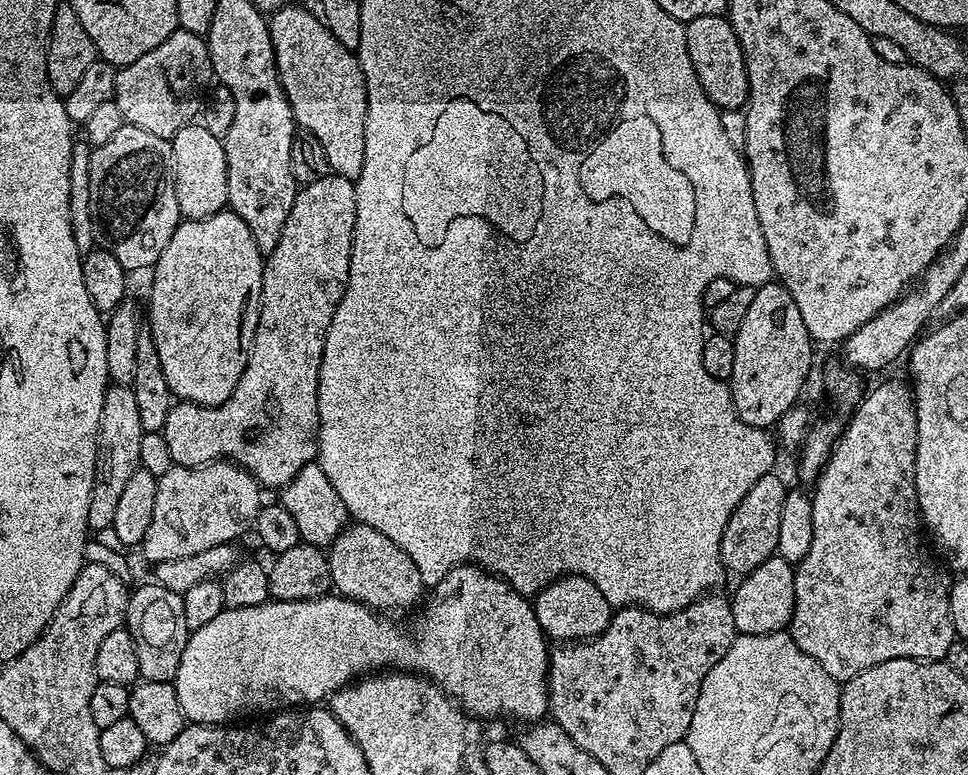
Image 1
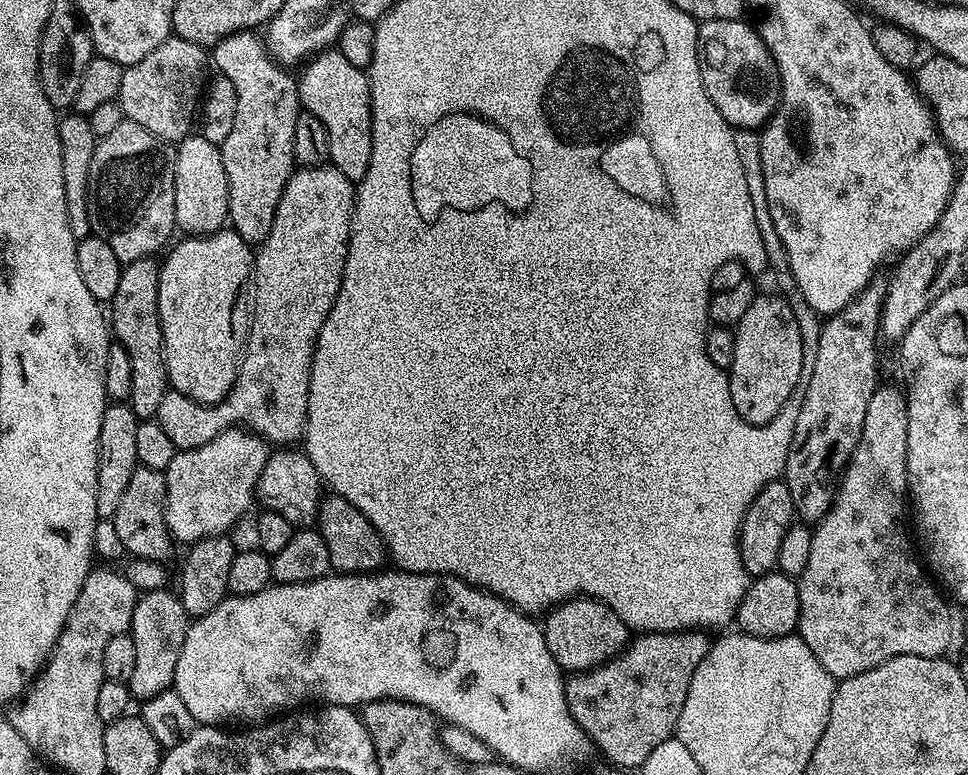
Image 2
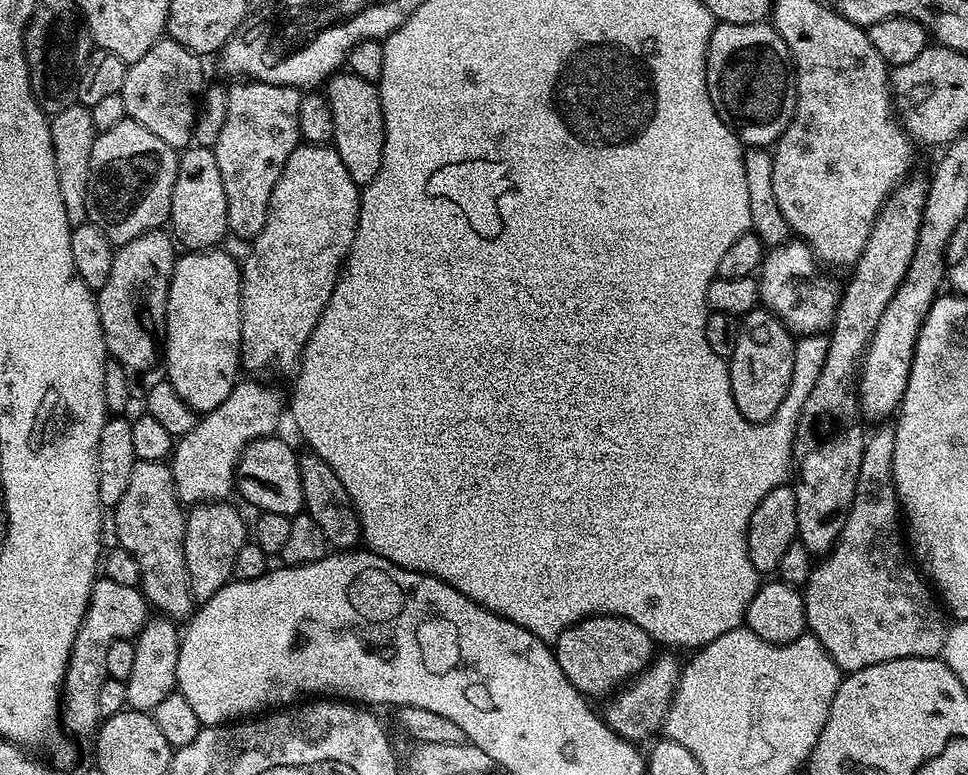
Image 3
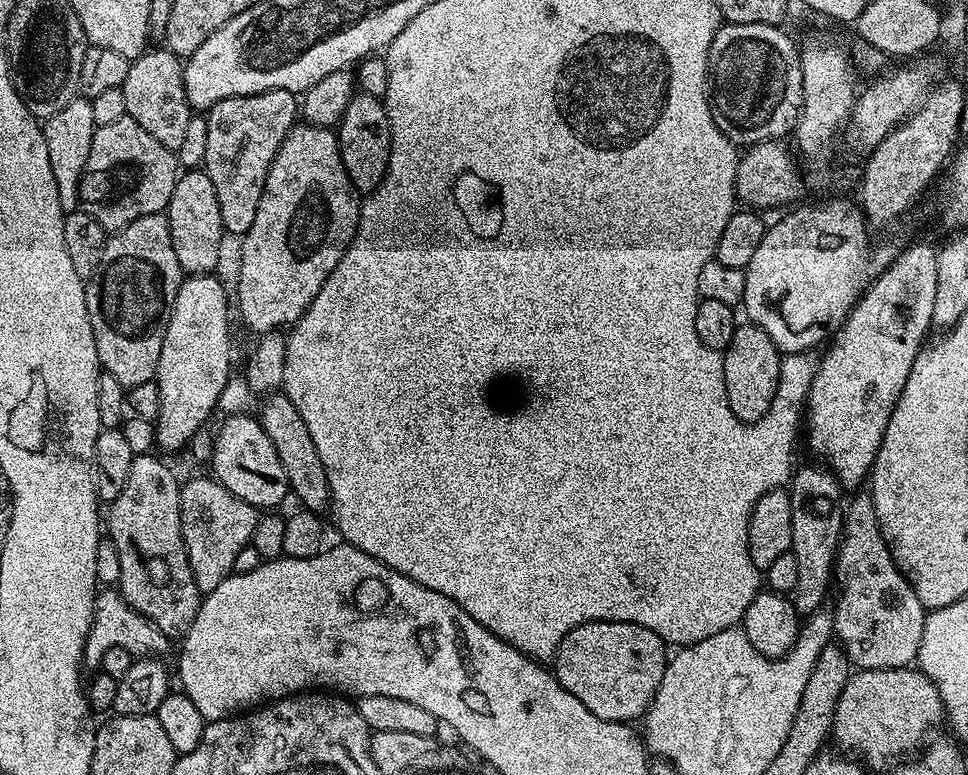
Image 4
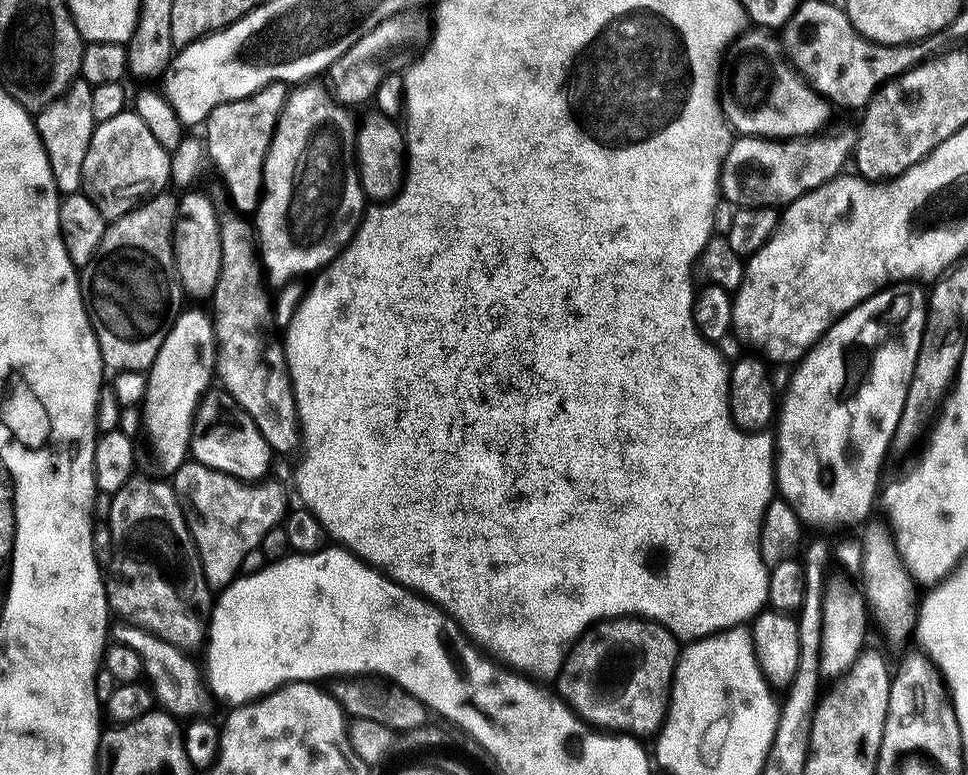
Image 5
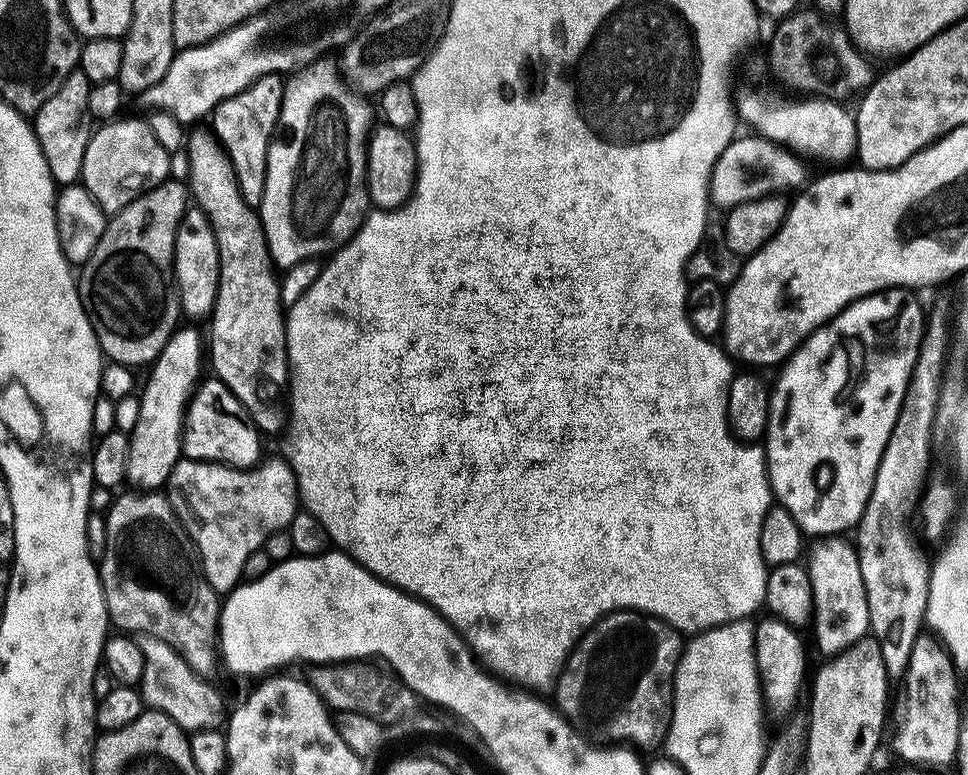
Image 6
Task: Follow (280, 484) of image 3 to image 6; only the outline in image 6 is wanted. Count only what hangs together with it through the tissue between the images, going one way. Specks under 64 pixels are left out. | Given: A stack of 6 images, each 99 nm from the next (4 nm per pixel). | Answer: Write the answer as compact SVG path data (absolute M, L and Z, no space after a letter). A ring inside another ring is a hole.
M206 380L192 392L188 407L184 410L184 426L180 433L181 453L189 460L210 460L213 464L229 464L234 468L255 465L262 456L260 429L248 419L238 398L234 398L232 391L221 380Z

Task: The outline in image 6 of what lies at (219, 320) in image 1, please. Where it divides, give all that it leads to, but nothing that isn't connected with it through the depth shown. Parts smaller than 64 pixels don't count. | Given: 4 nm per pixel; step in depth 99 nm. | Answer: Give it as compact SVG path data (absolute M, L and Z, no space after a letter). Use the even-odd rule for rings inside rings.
M183 328L173 332L159 356L152 361L152 373L144 384L144 392L139 393L138 422L128 437L128 461L125 466L127 483L136 490L163 489L176 461L182 456L180 433L184 426L184 410L201 379L200 336L192 328Z

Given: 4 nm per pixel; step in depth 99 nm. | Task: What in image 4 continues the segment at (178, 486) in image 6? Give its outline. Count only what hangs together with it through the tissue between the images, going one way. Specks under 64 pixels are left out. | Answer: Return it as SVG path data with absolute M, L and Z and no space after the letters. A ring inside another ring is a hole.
M196 476L188 481L185 479L180 485L180 517L184 541L192 563L194 580L204 594L212 592L227 576L233 575L234 558L238 558L238 550L251 545L256 524L261 518L255 505L247 504L242 498L230 494L230 490L226 490L226 486L222 486L219 480L208 476Z

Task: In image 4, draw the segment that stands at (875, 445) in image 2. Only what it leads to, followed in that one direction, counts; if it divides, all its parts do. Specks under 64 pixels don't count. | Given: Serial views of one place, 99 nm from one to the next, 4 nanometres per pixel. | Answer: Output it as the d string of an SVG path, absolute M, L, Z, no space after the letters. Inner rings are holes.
M871 495L858 497L852 509L847 509L834 572L841 588L834 611L834 634L851 663L860 670L915 665L924 638L926 609L892 556Z

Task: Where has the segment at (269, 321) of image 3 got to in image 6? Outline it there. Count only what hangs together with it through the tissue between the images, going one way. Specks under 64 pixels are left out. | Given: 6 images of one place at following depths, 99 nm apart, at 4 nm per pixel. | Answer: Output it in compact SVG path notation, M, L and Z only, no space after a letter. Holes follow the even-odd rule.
M319 58L317 60L313 60L310 64L305 64L303 68L299 69L299 71L297 71L295 75L293 75L291 79L285 83L284 97L282 98L282 106L280 107L280 122L276 125L275 133L272 137L272 141L270 142L270 146L268 147L268 165L266 166L266 186L264 187L264 197L262 198L260 205L258 205L260 221L264 227L264 237L266 238L268 249L272 255L272 263L279 266L281 269L285 270L291 267L292 264L300 263L303 260L311 260L313 258L323 257L323 252L325 252L325 254L331 253L334 246L343 244L344 241L350 239L352 235L359 230L360 223L364 221L365 216L367 216L370 211L370 201L368 198L368 138L374 127L374 121L372 121L372 112L374 116L374 108L373 105L371 108L371 106L368 105L363 99L367 100L359 91L357 91L355 87L350 86L349 81L342 75L341 69L337 67L337 65L335 68L335 66L328 61L328 58Z

